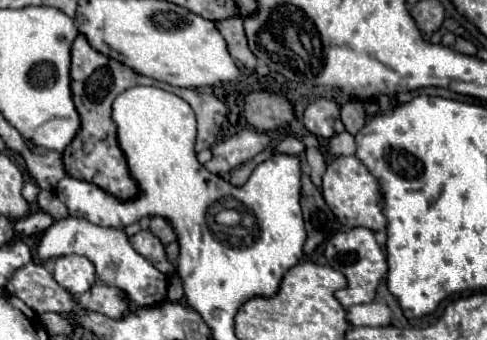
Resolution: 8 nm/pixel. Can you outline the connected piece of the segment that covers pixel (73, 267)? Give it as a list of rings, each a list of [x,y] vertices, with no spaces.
[[[67,255],[55,261],[53,277],[71,295],[81,295],[95,283],[95,267],[81,255]]]

